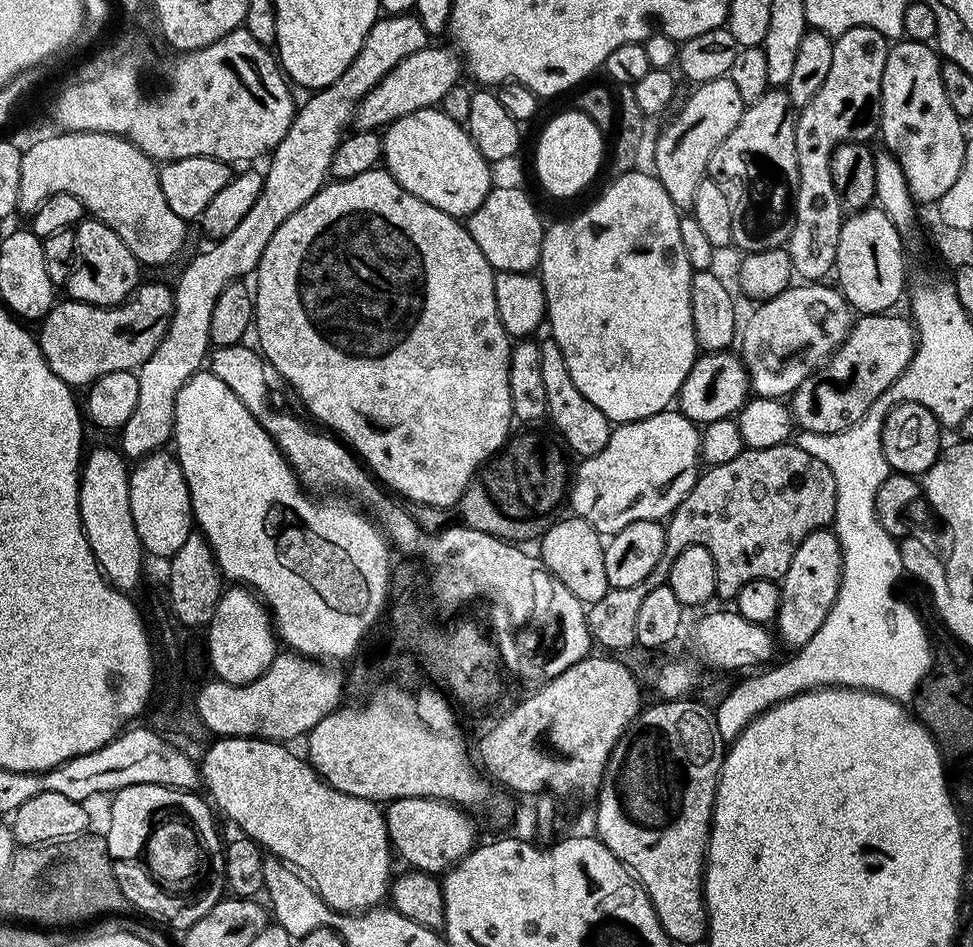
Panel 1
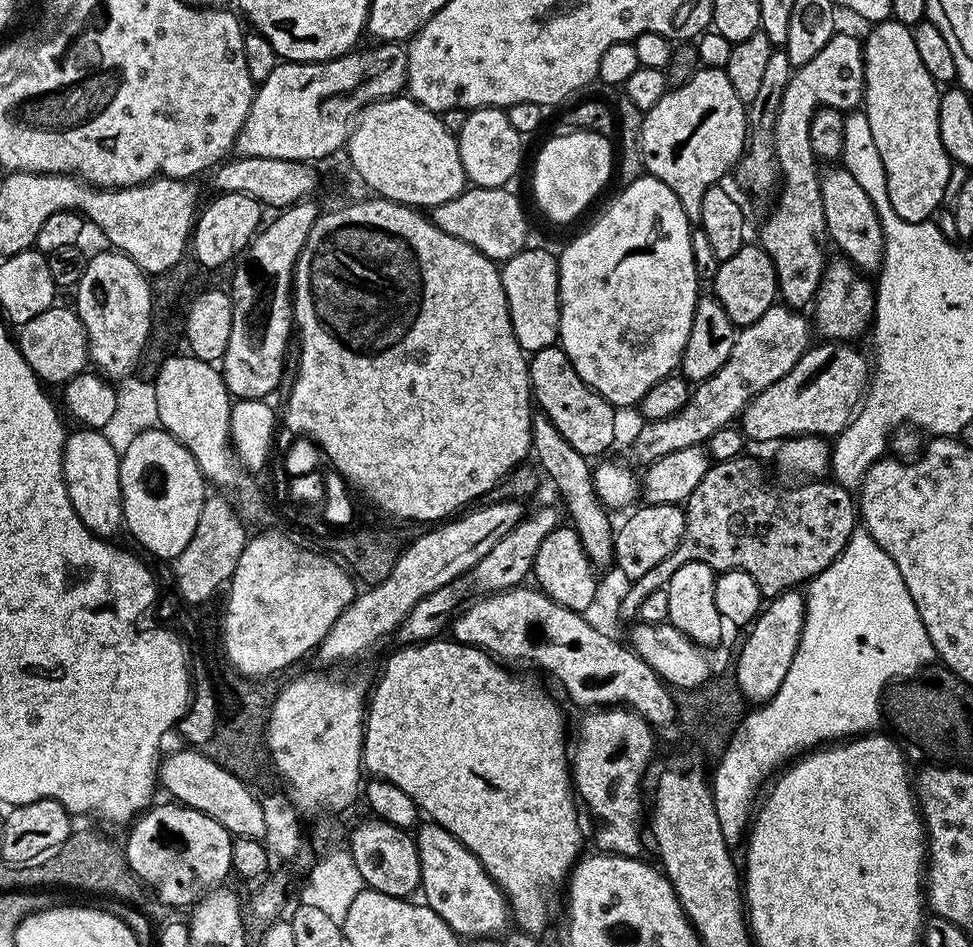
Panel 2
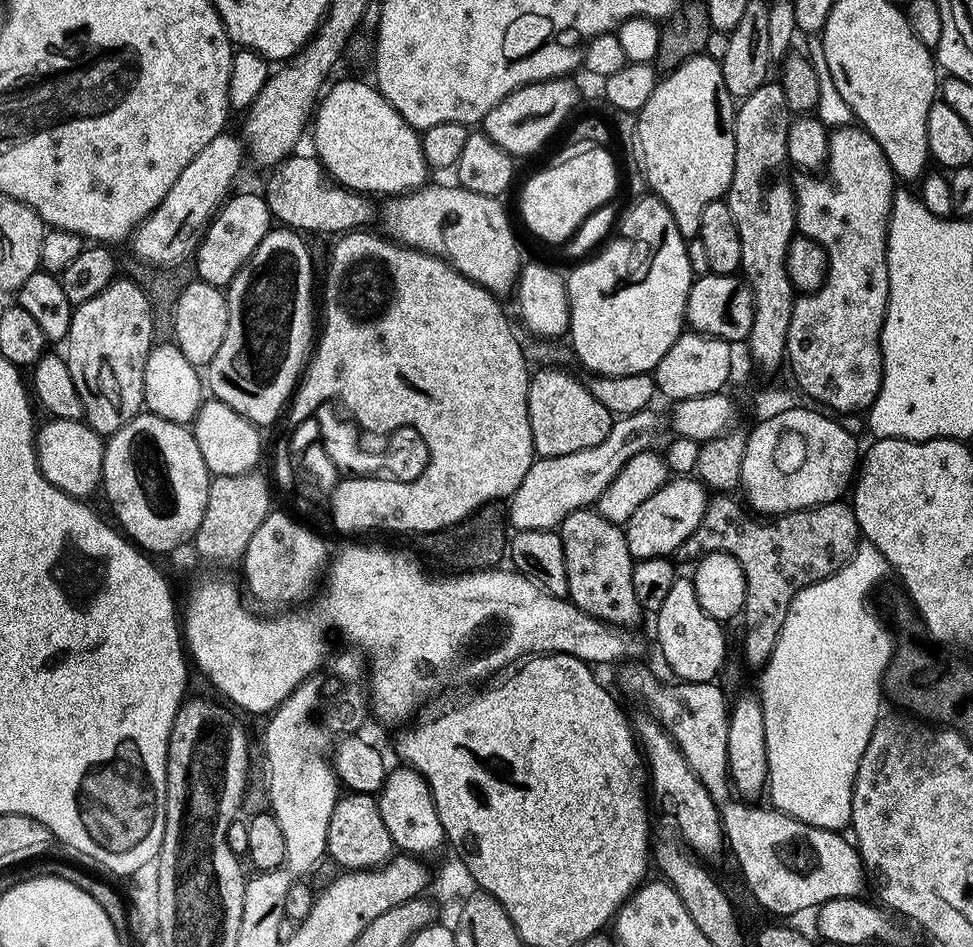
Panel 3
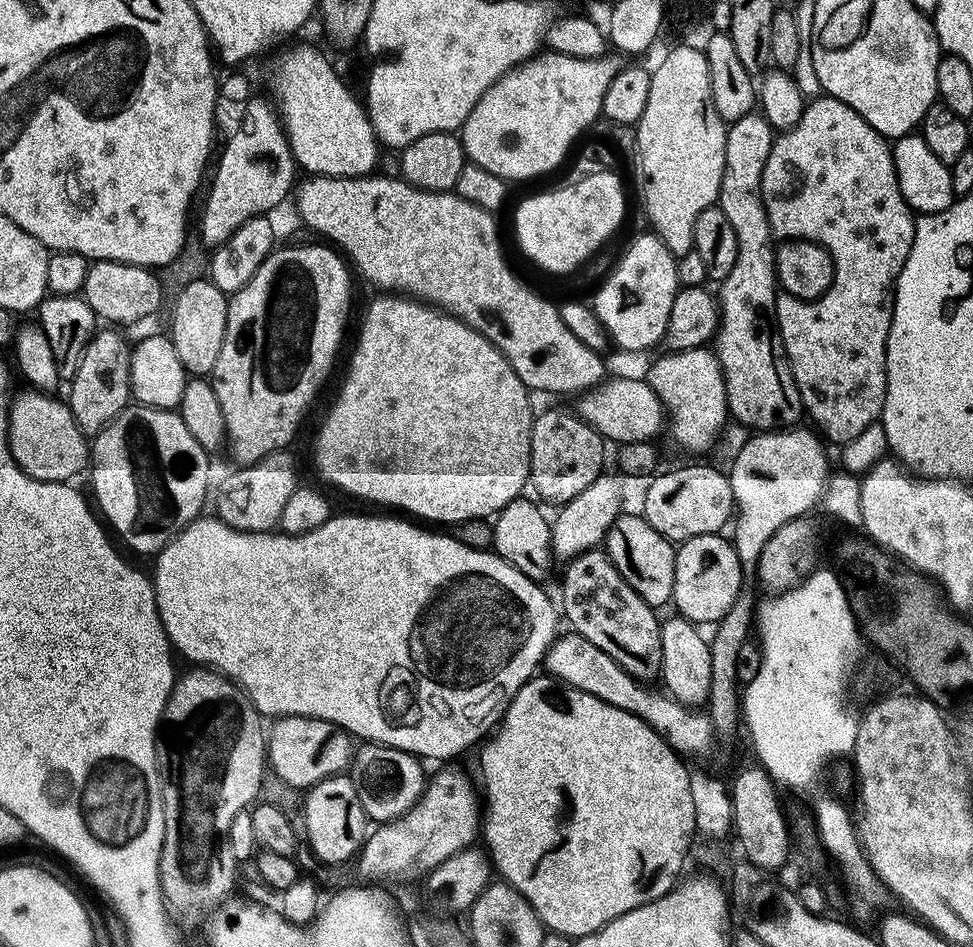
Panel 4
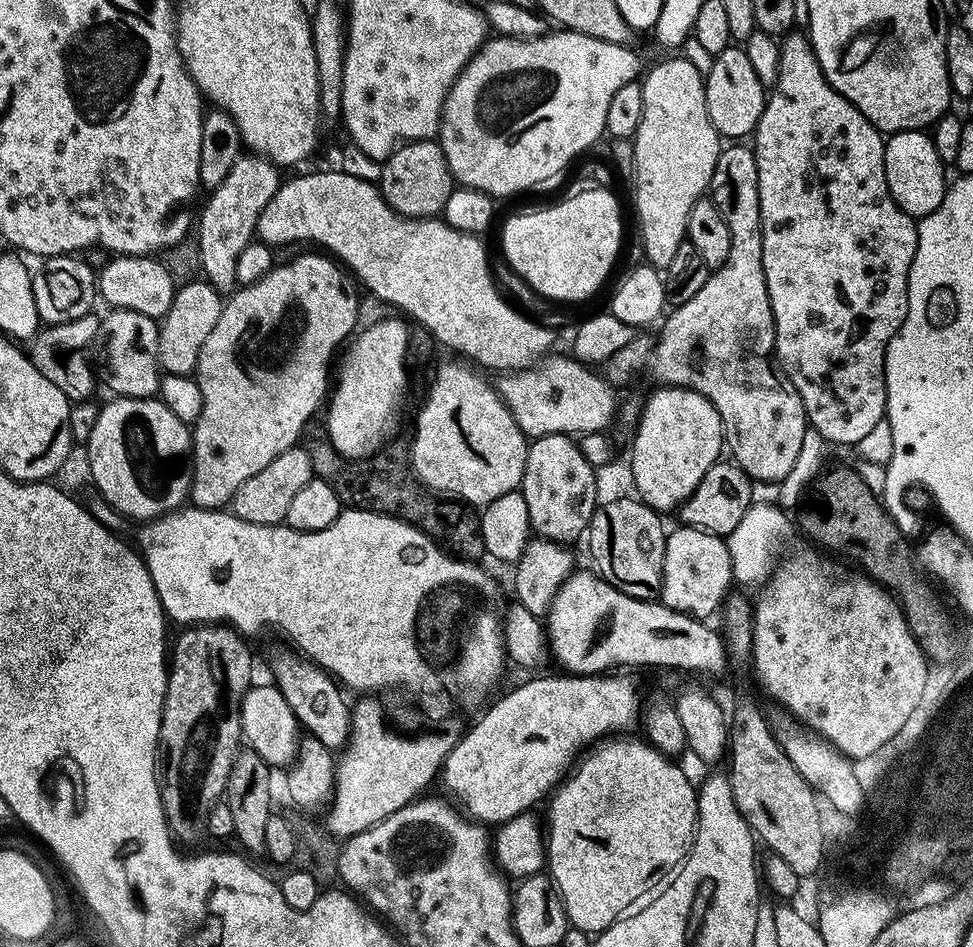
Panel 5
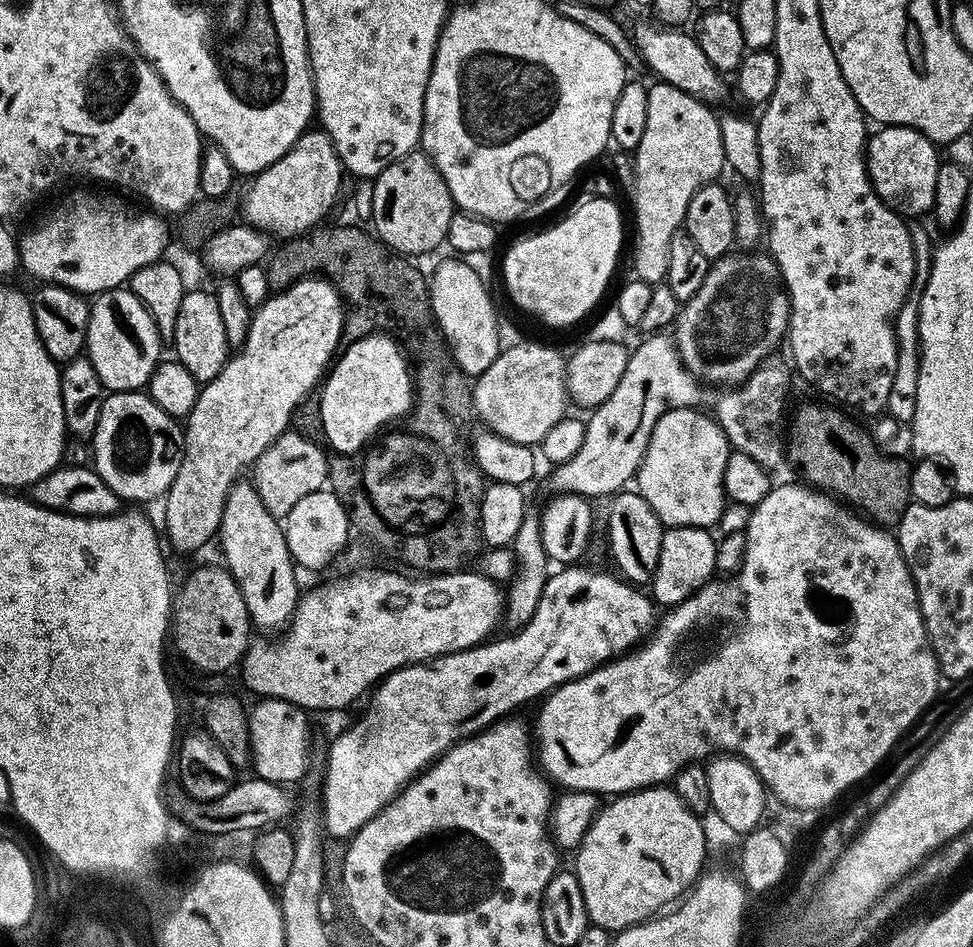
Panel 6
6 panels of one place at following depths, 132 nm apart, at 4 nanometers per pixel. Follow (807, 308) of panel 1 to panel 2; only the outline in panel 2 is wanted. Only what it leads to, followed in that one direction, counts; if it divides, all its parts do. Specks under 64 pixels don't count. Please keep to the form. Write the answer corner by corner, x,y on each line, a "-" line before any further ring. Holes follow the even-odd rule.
773,306
770,310
766,310
766,314
762,314
762,318
758,318
758,322
739,329
730,358
726,358
726,362
710,379
699,381
691,389
688,401
682,406
680,412
674,413
670,418
641,423
640,433
636,436
636,456
641,460
642,465
648,466
672,451
703,445
718,430
729,427
743,412
745,406
758,393
766,390
766,386
778,382
778,378
785,376
799,362
810,344
808,341
809,321
807,324
800,316
803,315
799,311
787,306

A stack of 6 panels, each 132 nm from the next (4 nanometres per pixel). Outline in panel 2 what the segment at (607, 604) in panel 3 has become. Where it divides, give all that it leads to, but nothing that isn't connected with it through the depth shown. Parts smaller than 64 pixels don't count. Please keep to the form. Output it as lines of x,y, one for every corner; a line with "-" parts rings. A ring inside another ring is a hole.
536,414
532,417
532,452
540,459
539,467
560,487
564,495
564,504
568,507
570,527
576,531
576,538
580,541
580,548
593,565
613,563
616,555
616,542
614,539
614,523
610,517
609,509
600,503
594,483
594,468
589,457
578,454
574,446
568,442
552,425
548,416

